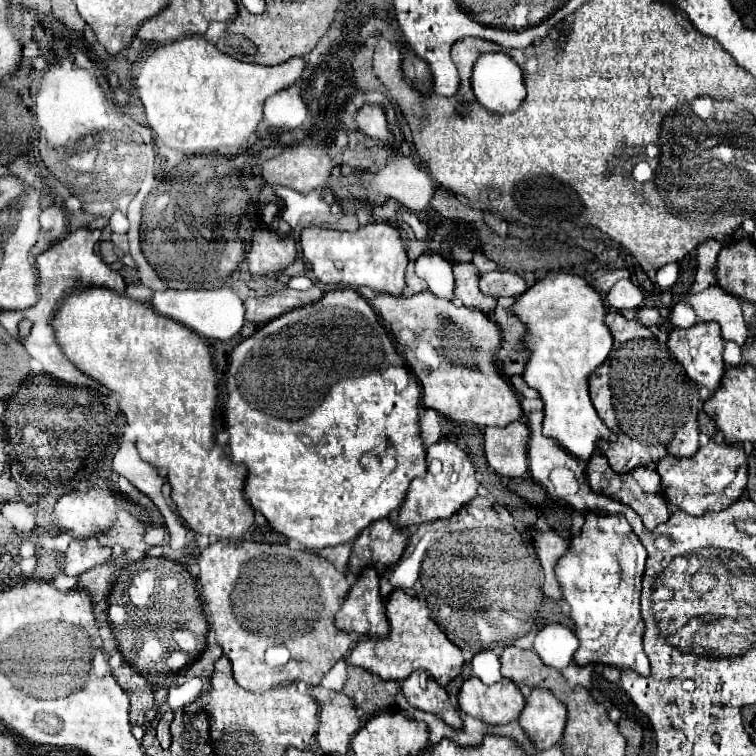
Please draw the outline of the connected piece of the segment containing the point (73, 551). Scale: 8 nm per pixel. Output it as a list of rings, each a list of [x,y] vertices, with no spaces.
[[[97,538],[85,540],[85,542],[73,542],[69,544],[65,552],[65,574],[67,576],[79,576],[87,572],[89,568],[107,562],[111,556],[109,546],[101,546]]]

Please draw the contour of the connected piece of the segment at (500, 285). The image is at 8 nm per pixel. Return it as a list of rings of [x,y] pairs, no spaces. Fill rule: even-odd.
[[[487,272],[481,274],[479,280],[479,288],[483,294],[493,296],[493,298],[501,298],[501,296],[521,296],[527,290],[525,280],[515,274],[515,272]]]

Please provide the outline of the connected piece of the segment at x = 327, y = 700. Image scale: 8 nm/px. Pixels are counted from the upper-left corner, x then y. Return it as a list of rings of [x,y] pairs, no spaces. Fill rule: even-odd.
[[[315,686],[311,694],[319,704],[317,742],[321,750],[345,754],[353,734],[361,728],[355,704],[351,704],[351,698],[343,692],[333,692],[323,686]]]

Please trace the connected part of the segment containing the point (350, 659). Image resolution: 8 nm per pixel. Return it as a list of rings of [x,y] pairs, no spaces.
[[[393,590],[385,600],[389,634],[383,640],[359,640],[351,654],[345,658],[347,666],[367,668],[383,680],[405,680],[415,670],[427,670],[441,686],[447,686],[451,678],[461,672],[463,652],[447,640],[441,628],[431,620],[425,602],[417,600],[403,590]]]

